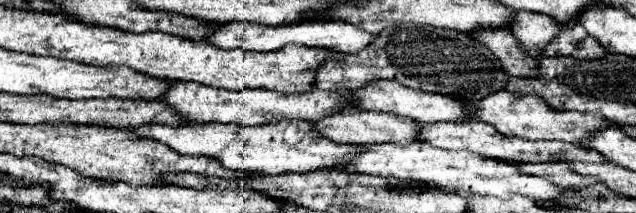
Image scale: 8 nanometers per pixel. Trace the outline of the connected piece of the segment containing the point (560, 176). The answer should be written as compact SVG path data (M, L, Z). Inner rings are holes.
M556 163L556 165L516 165L522 173L528 175L540 175L548 181L556 181L556 185L564 185L564 187L588 187L588 185L596 185L600 183L598 177L584 177L574 173L572 169L568 169L566 163Z

